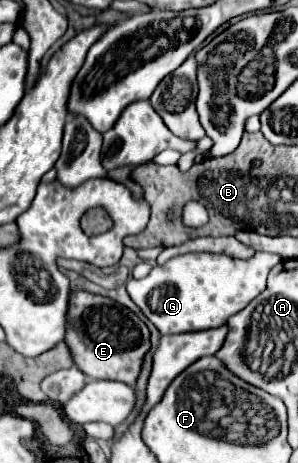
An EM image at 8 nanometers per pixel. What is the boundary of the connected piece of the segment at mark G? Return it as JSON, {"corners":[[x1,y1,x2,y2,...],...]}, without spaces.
{"corners":[[189,252,171,258,163,266,155,266,141,280,131,278,127,292,161,334,207,330,223,326,229,316,243,310,251,298,259,296,265,290,269,270,277,262,281,262,281,256,269,252,255,252,249,260,211,252]]}

